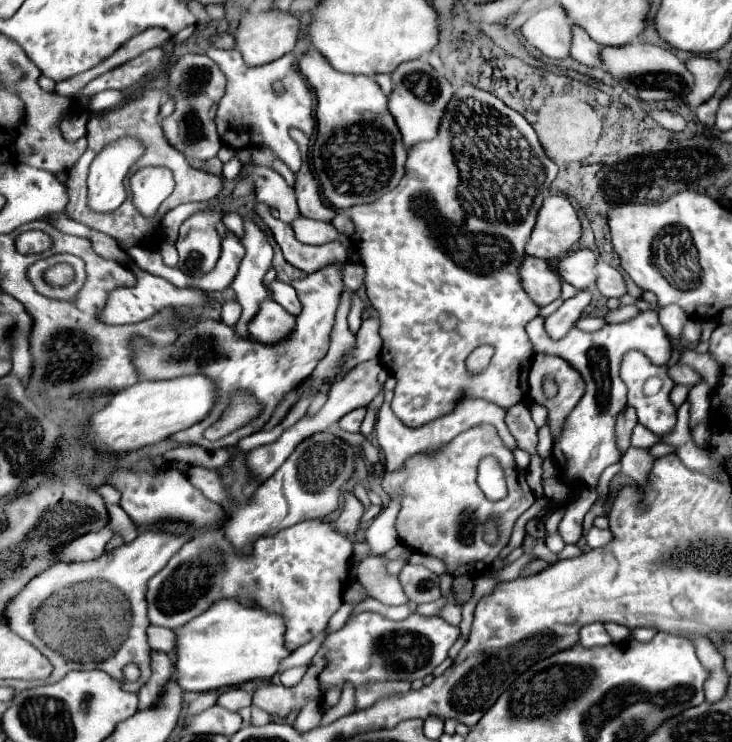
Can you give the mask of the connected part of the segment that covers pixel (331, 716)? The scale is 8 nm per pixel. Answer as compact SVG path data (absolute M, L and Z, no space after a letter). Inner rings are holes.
M345 684L339 704L337 704L335 708L327 710L327 714L323 716L323 724L331 724L333 720L337 720L337 718L341 718L341 716L347 716L347 714L351 714L351 712L355 712L355 710L357 710L357 708L355 708L355 690L353 690L351 684Z

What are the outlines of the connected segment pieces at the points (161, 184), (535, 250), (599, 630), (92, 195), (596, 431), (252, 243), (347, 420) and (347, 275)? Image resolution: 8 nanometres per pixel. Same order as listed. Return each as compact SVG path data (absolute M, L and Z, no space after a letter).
M139 168L131 176L133 204L143 216L155 216L161 202L173 192L173 176L167 168Z
M553 194L545 198L537 224L531 232L531 238L525 246L525 252L543 258L555 260L565 254L581 236L581 220L571 204L571 200L563 194Z
M593 622L593 624L585 624L581 628L581 646L593 648L593 646L605 646L611 644L609 634L605 632L601 622Z
M121 138L121 140L115 140L111 144L107 144L99 156L95 156L95 160L91 162L91 168L89 168L88 174L88 186L87 186L87 206L93 210L93 212L108 213L117 210L123 200L125 200L125 186L123 186L123 180L125 180L125 174L129 172L129 168L137 162L137 158L143 154L143 144L139 144L139 140L135 138Z
M643 310L631 320L607 324L595 332L581 332L577 328L571 328L569 334L557 342L545 334L543 320L535 318L527 324L527 336L531 340L535 356L547 354L567 360L587 384L583 398L567 416L559 438L553 442L553 462L563 470L565 484L583 482L597 486L601 472L621 458L615 442L615 418L627 406L627 386L619 378L619 358L627 350L639 350L647 358L653 358L655 364L665 364L669 360L671 340L659 326L655 310Z
M251 220L245 222L245 256L241 260L239 272L231 282L231 288L237 294L237 302L243 306L243 314L235 324L235 332L241 338L247 338L247 324L255 312L259 312L259 300L267 298L267 288L263 286L263 276L271 268L273 248L269 246L261 228L257 228Z
M357 408L357 410L349 412L347 416L343 416L341 422L339 422L339 426L343 430L347 430L347 432L359 432L359 426L361 426L363 418L365 418L365 408Z
M349 262L343 270L343 280L345 280L345 286L349 290L359 290L359 286L363 284L363 278L365 278L365 268L361 264L353 264Z

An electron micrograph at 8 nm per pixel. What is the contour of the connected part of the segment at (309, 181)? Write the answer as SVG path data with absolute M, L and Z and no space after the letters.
M295 132L295 140L299 142L299 150L303 154L303 164L301 164L297 178L295 178L295 196L297 196L297 204L301 208L301 216L331 222L335 218L335 210L321 202L319 188L315 184L311 170L309 170L309 162L307 162L309 138L303 132Z

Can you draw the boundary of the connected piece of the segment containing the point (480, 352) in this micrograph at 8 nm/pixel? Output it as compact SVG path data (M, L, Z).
M481 346L481 348L477 348L469 358L467 358L467 368L469 368L469 372L479 372L479 370L483 370L487 364L489 364L489 356L493 354L493 348L491 346Z

